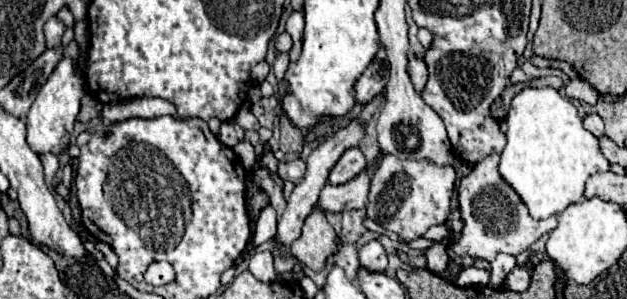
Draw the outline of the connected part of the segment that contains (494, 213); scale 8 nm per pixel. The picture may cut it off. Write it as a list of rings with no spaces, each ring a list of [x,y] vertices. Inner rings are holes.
[[[491,154],[483,162],[479,162],[467,176],[463,176],[459,182],[457,200],[459,200],[463,228],[459,232],[459,240],[451,242],[451,250],[461,258],[471,256],[471,258],[493,262],[499,252],[519,256],[543,234],[549,234],[553,228],[557,228],[555,216],[549,216],[545,220],[533,220],[529,216],[523,200],[501,178],[497,166],[499,166],[499,156]],[[505,200],[511,200],[511,204]],[[501,202],[505,202],[505,206],[501,206]]]

